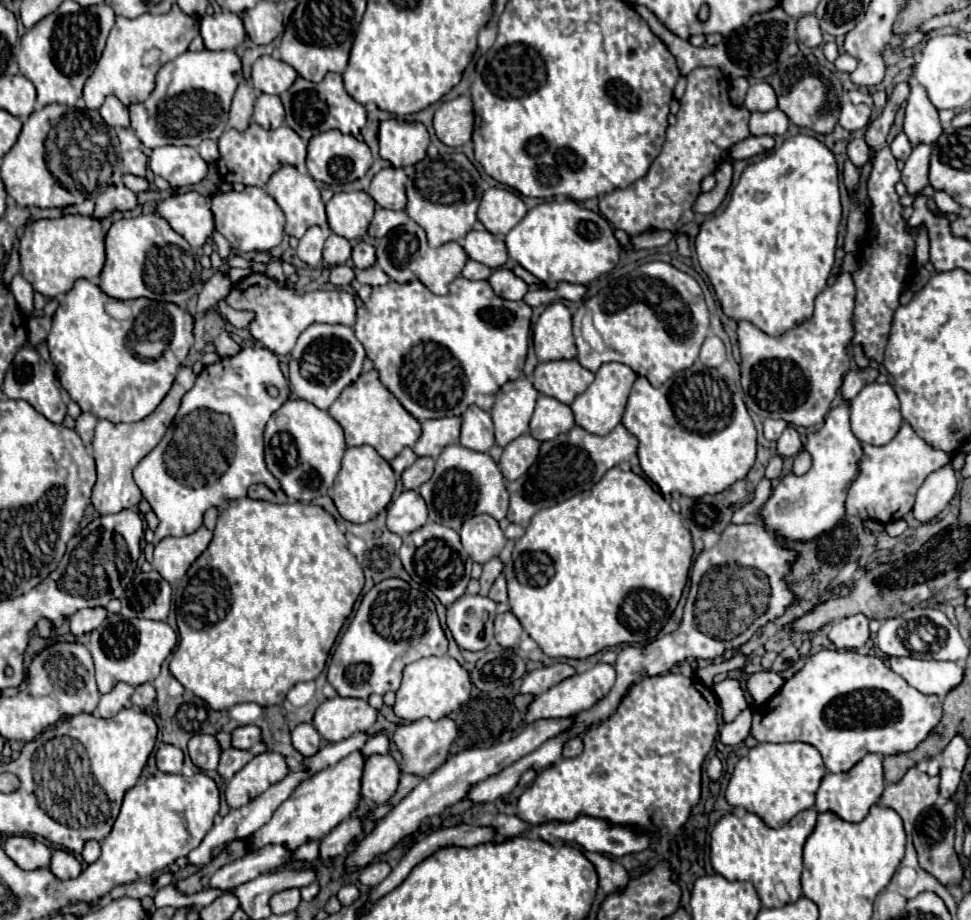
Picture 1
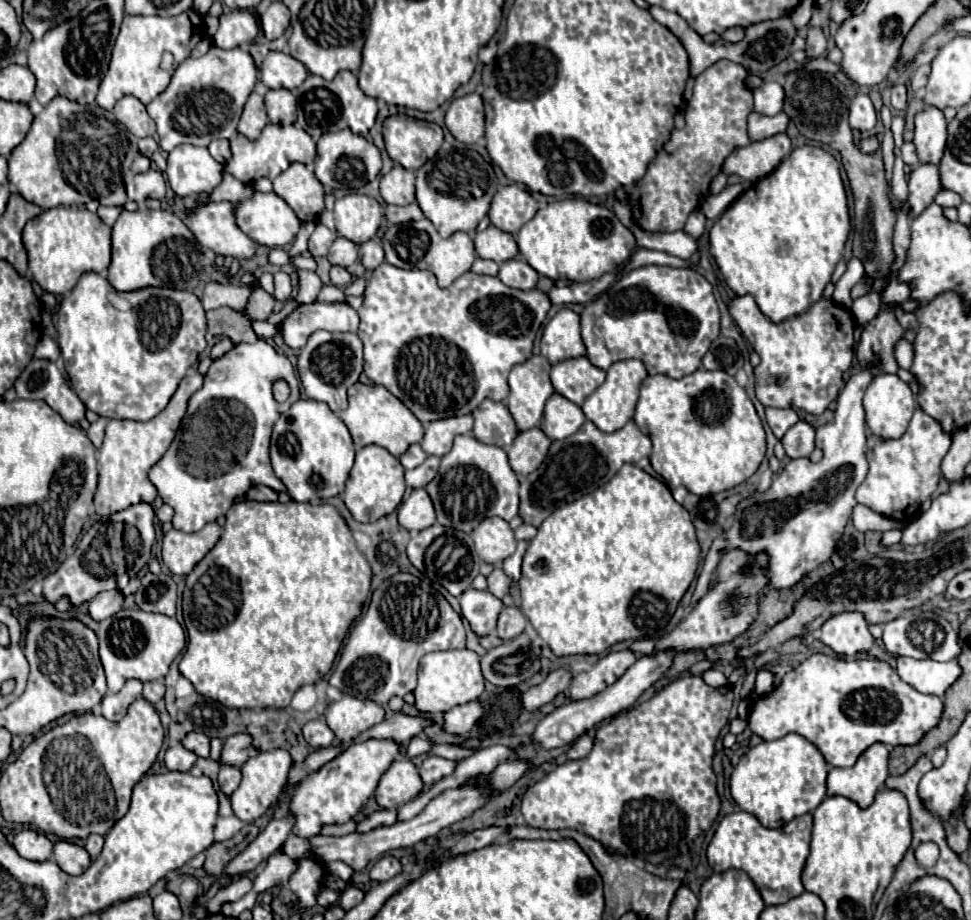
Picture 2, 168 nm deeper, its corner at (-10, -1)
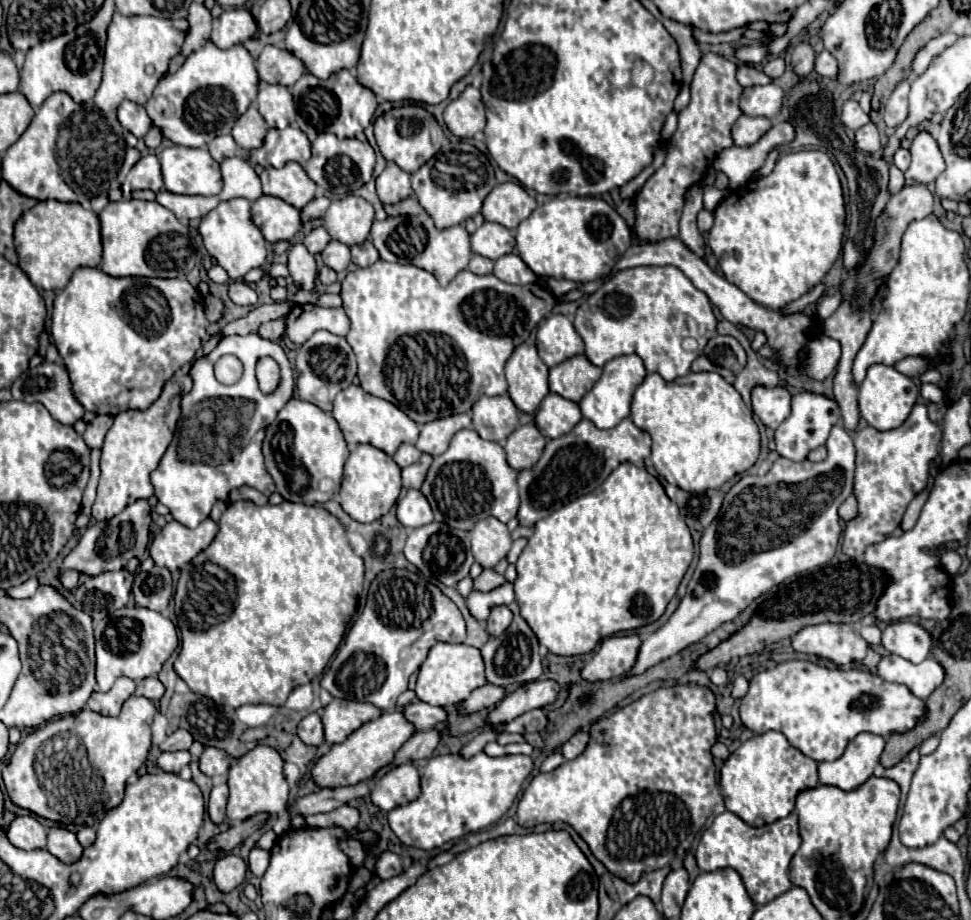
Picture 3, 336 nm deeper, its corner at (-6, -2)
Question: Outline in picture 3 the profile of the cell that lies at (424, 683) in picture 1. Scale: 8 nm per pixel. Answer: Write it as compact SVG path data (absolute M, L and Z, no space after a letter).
M439 642L429 650L427 660L421 664L421 672L417 678L417 698L433 704L433 706L449 706L449 704L459 704L469 694L483 686L487 682L485 678L485 666L479 648L469 646L469 644L447 644Z

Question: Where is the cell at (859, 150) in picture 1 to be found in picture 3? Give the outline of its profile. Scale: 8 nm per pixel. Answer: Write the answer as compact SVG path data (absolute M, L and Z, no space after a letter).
M869 122L869 124L861 126L861 128L855 132L855 144L857 144L857 148L859 148L859 150L869 152L869 154L873 154L873 152L881 150L879 134L877 134L877 128L875 128L875 124L873 124L873 122Z

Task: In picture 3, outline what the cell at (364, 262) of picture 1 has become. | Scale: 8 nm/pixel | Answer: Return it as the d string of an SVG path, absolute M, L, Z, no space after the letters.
M365 240L363 244L351 246L351 256L353 256L353 262L357 266L371 266L373 262L379 260L379 254L377 254L375 246L369 240Z

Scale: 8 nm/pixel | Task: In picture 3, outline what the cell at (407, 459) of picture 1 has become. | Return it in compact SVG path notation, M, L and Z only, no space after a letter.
M401 444L401 446L399 446L399 450L395 452L393 460L395 460L401 468L405 468L405 466L409 466L409 464L417 462L417 460L419 460L419 456L421 456L421 452L419 452L413 444Z

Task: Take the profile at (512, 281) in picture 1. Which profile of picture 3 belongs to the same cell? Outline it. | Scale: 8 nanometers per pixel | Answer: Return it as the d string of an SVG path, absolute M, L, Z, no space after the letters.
M505 254L495 262L495 272L499 280L509 284L531 284L537 276L529 270L529 266L521 260L519 254Z

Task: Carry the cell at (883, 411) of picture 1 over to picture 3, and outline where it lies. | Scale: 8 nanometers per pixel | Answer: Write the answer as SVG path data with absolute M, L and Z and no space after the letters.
M873 364L859 386L859 410L869 426L877 430L893 430L905 422L905 418L917 402L917 396L919 386L909 376L897 372L893 366Z

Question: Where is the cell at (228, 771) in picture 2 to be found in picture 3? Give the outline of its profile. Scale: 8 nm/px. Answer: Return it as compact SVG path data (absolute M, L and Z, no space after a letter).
M227 784L215 786L215 788L211 790L211 798L209 798L209 804L207 804L207 812L209 812L209 818L211 818L213 824L221 824L221 822L225 820L227 796L229 796Z

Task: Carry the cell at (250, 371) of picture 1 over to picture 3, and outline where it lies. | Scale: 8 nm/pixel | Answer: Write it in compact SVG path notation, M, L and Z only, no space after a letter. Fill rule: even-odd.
M255 332L245 336L223 336L207 356L201 356L191 364L189 376L193 378L193 388L181 396L181 418L177 422L175 442L169 444L159 466L151 472L151 484L155 486L157 500L171 510L171 516L181 524L195 528L209 518L211 506L217 500L227 500L227 494L233 488L251 486L265 496L275 492L275 482L263 464L263 438L255 438L255 434L267 428L277 412L291 400L295 378L283 348ZM223 354L233 354L243 362L245 370L237 384L225 386L217 382L213 374L213 366ZM261 356L271 356L281 370L281 380L271 394L263 394L255 378L255 364ZM245 406L253 406L253 412L243 412Z

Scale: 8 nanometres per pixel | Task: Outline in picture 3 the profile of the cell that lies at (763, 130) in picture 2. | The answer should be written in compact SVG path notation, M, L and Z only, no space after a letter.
M741 116L737 122L735 122L735 126L733 126L733 130L731 130L731 138L733 138L733 142L737 144L737 146L751 146L751 144L755 144L769 128L773 126L773 122L771 120L767 120L767 118L749 118L749 116Z

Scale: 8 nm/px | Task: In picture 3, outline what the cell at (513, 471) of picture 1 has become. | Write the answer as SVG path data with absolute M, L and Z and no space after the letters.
M535 424L519 426L505 442L509 466L515 470L531 468L539 460L545 444L547 438L537 430Z

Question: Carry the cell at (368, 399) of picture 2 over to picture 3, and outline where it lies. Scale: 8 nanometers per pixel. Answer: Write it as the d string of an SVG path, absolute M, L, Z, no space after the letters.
M351 384L349 388L341 390L341 394L337 394L335 406L333 406L333 418L337 420L337 424L339 424L349 446L371 444L389 456L393 456L395 450L403 442L415 444L417 436L419 436L417 424L405 412L397 410L397 406L393 406L391 402L377 398L377 396L365 392L361 386L355 386L355 384Z

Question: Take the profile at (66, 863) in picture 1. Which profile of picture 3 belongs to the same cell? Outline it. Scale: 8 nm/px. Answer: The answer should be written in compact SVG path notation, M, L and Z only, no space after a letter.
M51 828L47 836L47 850L57 856L61 862L75 862L81 858L81 844L77 842L77 836L67 828Z

